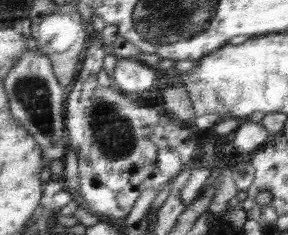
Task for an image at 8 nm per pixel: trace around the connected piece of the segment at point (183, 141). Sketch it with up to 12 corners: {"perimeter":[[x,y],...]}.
{"perimeter":[[98,73],[67,99],[89,210],[127,218],[192,161],[198,135]]}

